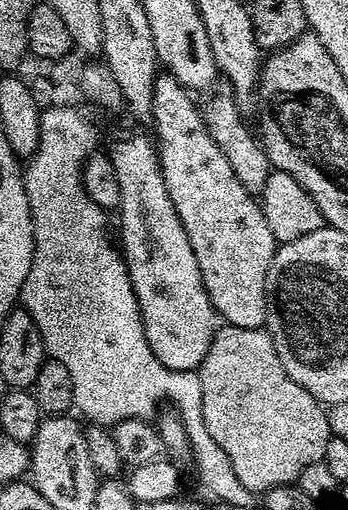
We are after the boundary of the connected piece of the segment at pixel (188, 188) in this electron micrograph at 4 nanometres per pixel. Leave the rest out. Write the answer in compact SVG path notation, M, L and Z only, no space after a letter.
M163 71L156 76L150 124L155 125L153 141L157 146L165 187L189 235L193 255L197 255L197 267L201 267L205 291L216 314L228 325L262 329L267 323L267 272L277 243L273 239L273 231L269 231L269 223L265 223L262 204L249 191L245 191L245 187L241 187L241 179L233 175L229 159L225 159L225 155L221 155L221 147L213 143L203 122L200 106L195 106L191 97L194 96L171 73Z

